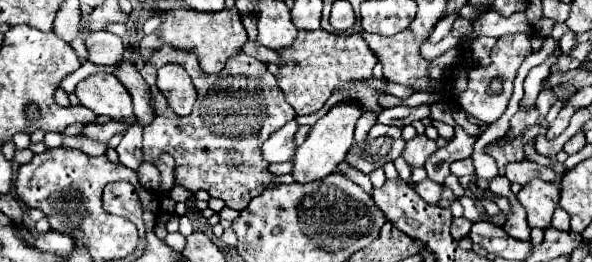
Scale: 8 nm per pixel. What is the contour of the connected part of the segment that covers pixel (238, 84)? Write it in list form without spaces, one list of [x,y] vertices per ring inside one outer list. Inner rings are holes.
[[[169,44],[161,46],[147,58],[145,66],[141,68],[141,76],[149,86],[155,110],[153,122],[143,128],[143,160],[153,162],[157,156],[167,152],[175,158],[175,184],[181,184],[191,192],[207,190],[211,196],[221,198],[229,208],[247,208],[249,200],[259,196],[265,190],[265,184],[275,178],[267,172],[267,162],[263,162],[259,154],[259,144],[263,144],[263,140],[271,136],[275,128],[297,116],[283,98],[275,76],[265,68],[263,62],[243,52],[229,56],[219,76],[207,76],[199,68],[199,60],[193,52],[183,52]],[[169,62],[183,64],[187,74],[195,80],[195,88],[199,92],[199,102],[195,102],[193,112],[183,118],[173,114],[171,108],[163,104],[163,94],[155,86],[157,68]]]

